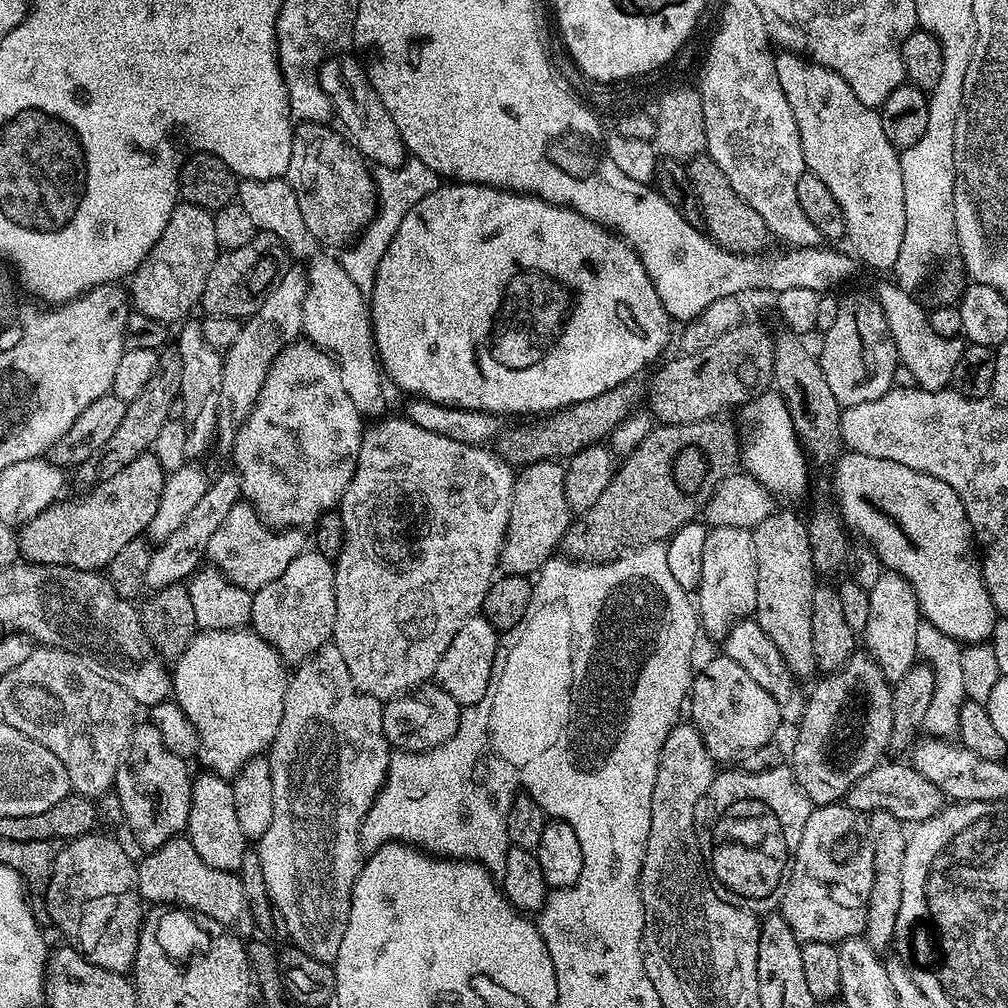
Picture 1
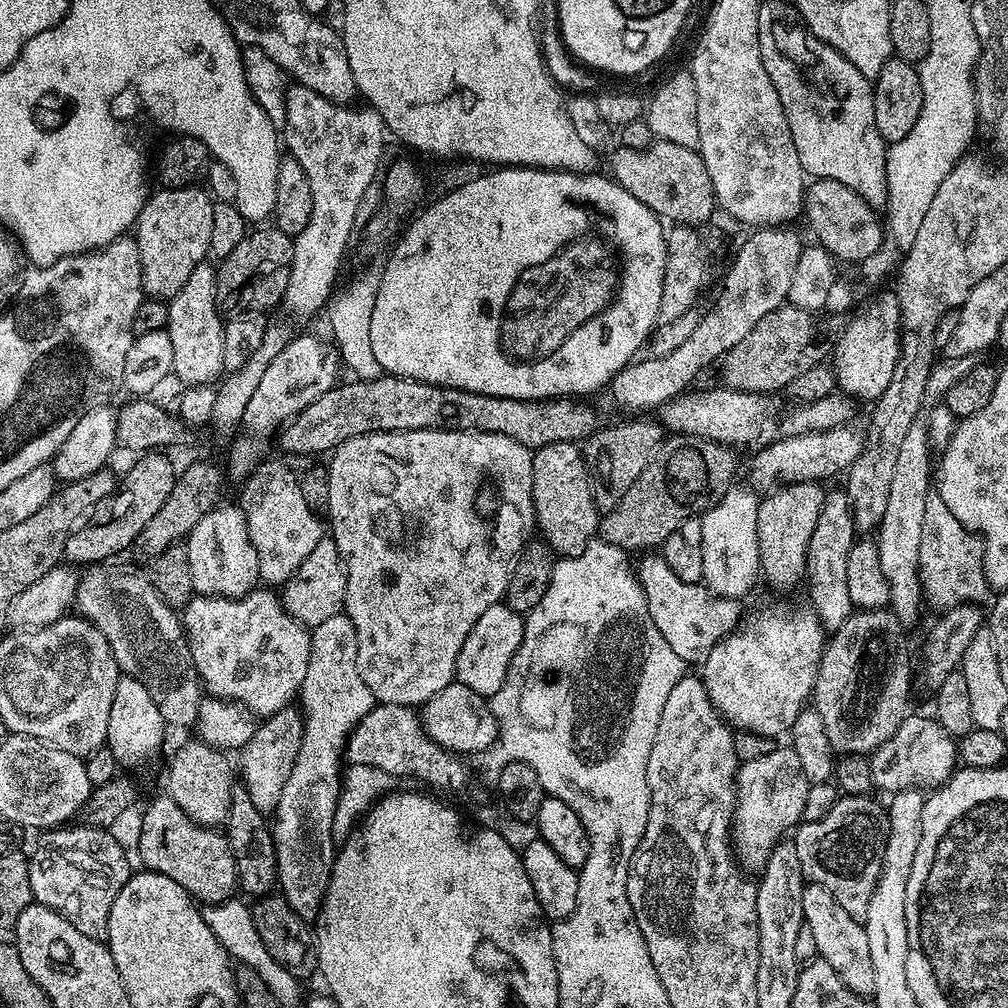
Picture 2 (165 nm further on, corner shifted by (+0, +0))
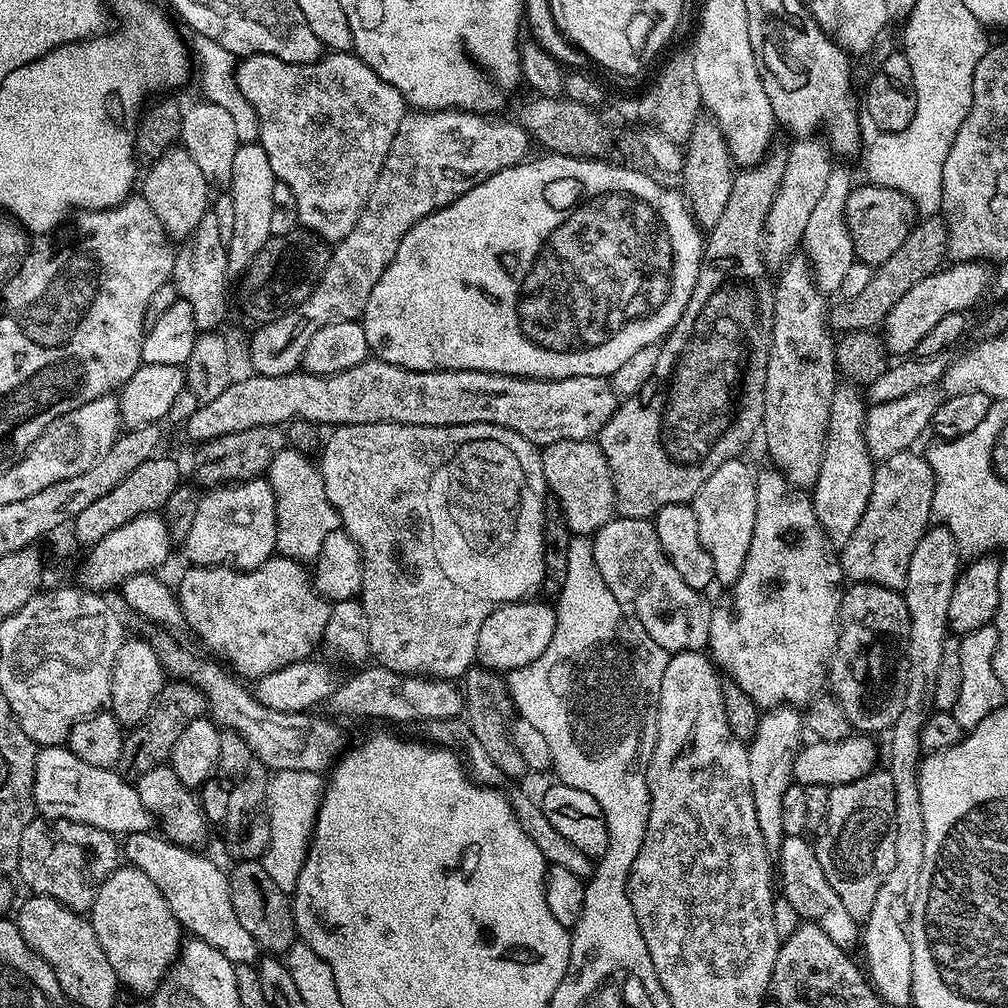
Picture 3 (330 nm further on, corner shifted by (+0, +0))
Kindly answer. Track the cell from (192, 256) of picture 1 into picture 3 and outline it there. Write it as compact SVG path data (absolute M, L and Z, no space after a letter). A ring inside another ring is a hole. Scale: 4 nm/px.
M182 146L171 148L169 152L162 154L162 158L151 161L147 168L148 173L145 176L143 173L142 176L144 200L150 202L150 210L158 214L158 222L162 222L164 233L169 240L173 242L185 240L210 210L210 196L208 200L210 185L206 182L206 178L202 178L202 170L198 170L194 158L190 158L190 154Z

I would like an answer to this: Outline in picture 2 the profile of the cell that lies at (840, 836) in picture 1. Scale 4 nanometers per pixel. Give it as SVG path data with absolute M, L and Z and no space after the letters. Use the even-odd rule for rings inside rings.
M841 795L830 814L818 818L818 822L801 823L794 832L798 862L805 877L852 876L852 888L839 893L838 899L840 905L861 922L866 918L874 886L884 865L888 837L888 813L885 805L872 799L871 795Z

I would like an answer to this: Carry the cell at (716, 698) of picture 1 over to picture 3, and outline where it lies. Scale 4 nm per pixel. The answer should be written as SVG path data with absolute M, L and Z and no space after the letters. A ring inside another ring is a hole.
M767 466L756 477L756 513L754 514L754 538L750 538L750 554L746 554L746 566L742 566L742 574L736 583L731 585L732 601L725 608L713 607L710 618L710 638L707 651L717 669L731 683L737 684L762 710L779 708L784 705L804 706L809 703L825 687L829 671L832 666L832 655L836 653L836 643L840 637L838 625L840 622L840 598L842 595L842 573L837 553L828 543L828 535L822 530L818 518L814 514L811 495L799 487L789 484L788 479L775 467Z

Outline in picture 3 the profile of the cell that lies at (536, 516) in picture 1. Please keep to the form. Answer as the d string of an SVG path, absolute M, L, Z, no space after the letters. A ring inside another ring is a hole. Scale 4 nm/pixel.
M595 439L554 442L543 445L540 457L547 491L558 498L562 506L562 514L573 536L595 537L596 531L606 526L606 522L610 522L617 515L614 482L610 474L610 466L606 462L606 454L602 454L599 443Z

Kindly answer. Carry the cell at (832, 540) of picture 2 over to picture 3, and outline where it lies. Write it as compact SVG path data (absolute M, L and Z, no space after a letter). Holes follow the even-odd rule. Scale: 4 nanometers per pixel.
M851 382L837 383L830 406L822 466L815 484L810 488L814 514L828 535L828 543L836 550L850 542L850 534L854 534L858 522L862 522L862 514L866 514L866 502L870 502L876 470L864 437L865 413L865 393Z

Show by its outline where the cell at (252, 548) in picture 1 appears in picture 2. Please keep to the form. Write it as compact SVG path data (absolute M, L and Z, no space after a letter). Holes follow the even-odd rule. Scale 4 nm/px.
M265 459L243 481L244 493L238 499L238 504L244 510L248 533L254 548L258 550L261 581L268 586L283 586L298 570L298 566L306 562L314 546L318 546L326 534L326 524L314 510L310 510L302 498L300 476L296 472L292 473L282 461L272 459Z

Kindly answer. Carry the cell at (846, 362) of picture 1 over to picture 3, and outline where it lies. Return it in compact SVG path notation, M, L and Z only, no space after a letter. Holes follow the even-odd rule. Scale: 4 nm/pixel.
M961 260L947 265L948 272L937 270L903 296L882 325L884 347L889 353L904 358L915 353L918 342L937 324L941 318L951 312L967 313L984 296L984 291L990 288L990 268L987 263L979 260ZM949 267L949 268L948 268ZM989 268L989 272L988 272ZM897 352L897 353L896 353Z

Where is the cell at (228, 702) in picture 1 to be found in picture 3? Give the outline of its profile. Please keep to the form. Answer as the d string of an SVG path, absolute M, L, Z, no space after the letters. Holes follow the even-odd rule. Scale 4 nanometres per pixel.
M276 554L262 566L251 568L249 572L241 572L239 568L213 566L185 567L184 577L178 587L178 599L182 606L187 627L214 652L221 661L232 663L231 671L237 677L249 676L252 682L266 674L274 674L286 665L299 660L307 660L317 647L321 647L326 630L326 622L330 622L332 604L325 600L316 590L315 584L307 568L301 561L291 560Z

